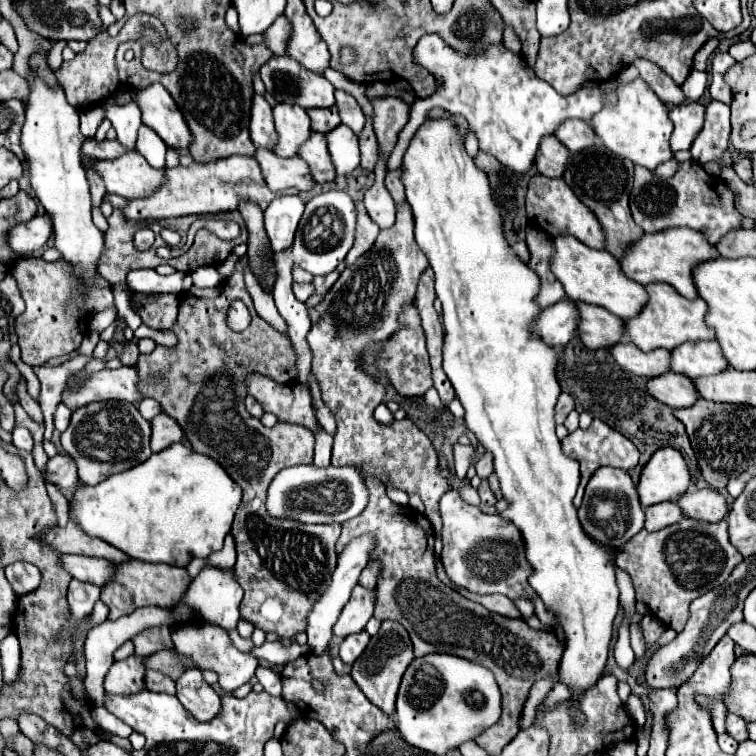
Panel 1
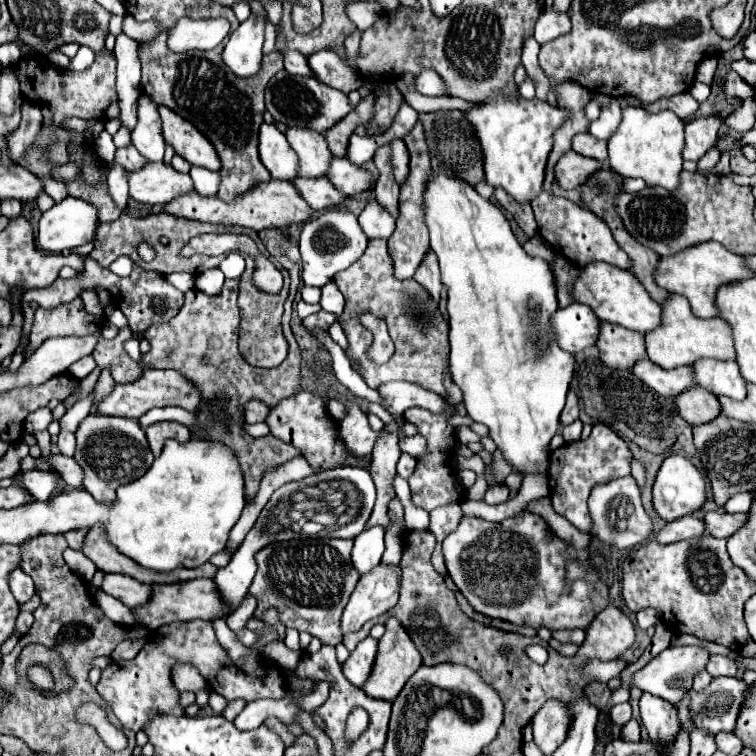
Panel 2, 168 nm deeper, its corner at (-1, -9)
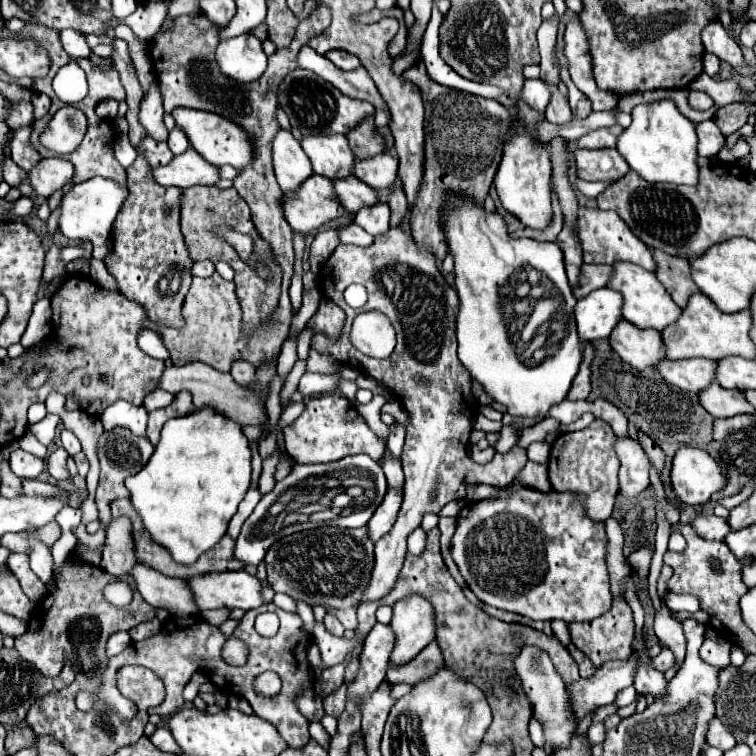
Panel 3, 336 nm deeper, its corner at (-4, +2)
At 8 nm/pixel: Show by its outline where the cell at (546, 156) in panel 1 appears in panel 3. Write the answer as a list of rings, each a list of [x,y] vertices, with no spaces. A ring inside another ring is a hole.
[[[576,149],[574,159],[576,173],[584,181],[616,181],[630,169],[616,149]]]

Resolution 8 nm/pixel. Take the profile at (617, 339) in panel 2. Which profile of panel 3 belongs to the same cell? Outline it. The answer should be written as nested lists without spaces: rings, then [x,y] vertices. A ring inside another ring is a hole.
[[[626,319],[618,321],[610,335],[610,345],[624,363],[638,371],[654,367],[656,361],[664,359],[664,343],[660,333],[656,329],[640,329]]]

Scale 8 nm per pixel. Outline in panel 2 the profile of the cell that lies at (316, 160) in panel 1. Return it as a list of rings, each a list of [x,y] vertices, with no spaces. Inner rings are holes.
[[[333,158],[327,178],[347,196],[357,196],[373,188],[373,174],[365,168],[349,164],[347,158]]]

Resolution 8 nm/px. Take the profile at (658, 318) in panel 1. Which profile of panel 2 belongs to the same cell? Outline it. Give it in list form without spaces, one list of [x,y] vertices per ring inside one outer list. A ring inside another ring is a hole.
[[[671,294],[667,304],[663,304],[663,320],[661,326],[649,332],[647,336],[647,356],[651,362],[655,362],[661,368],[677,368],[677,366],[693,366],[701,358],[713,358],[713,360],[735,360],[735,348],[733,348],[733,332],[721,318],[697,318],[689,302],[679,296]]]

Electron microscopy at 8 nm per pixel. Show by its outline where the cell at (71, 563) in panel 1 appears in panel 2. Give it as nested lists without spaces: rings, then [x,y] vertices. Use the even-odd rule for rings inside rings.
[[[105,574],[101,590],[115,596],[129,608],[137,608],[137,604],[145,604],[145,600],[151,596],[149,584],[141,584],[125,574]]]

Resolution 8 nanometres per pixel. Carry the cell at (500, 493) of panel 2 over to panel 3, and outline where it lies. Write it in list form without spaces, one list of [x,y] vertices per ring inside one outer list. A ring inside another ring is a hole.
[[[528,461],[524,465],[524,469],[516,475],[514,483],[526,485],[526,487],[534,487],[534,489],[538,489],[542,493],[550,491],[550,481],[548,481],[546,465],[538,465],[538,463],[532,463],[532,461]]]

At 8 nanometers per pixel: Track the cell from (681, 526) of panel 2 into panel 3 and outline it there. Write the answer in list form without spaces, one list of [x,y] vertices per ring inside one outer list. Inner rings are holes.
[[[698,513],[690,525],[702,539],[712,539],[712,541],[724,541],[728,531],[732,531],[726,519],[720,519],[712,513]]]

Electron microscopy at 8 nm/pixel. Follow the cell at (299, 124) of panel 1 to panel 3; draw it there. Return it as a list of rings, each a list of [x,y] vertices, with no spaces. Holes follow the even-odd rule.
[[[332,133],[332,135],[306,135],[300,141],[304,153],[312,161],[314,173],[328,177],[328,179],[338,179],[338,177],[348,177],[354,155],[348,147],[348,141],[344,135]]]

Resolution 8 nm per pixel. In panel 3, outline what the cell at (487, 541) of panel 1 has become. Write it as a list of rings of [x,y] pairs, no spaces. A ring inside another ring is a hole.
[[[512,485],[512,493],[508,495],[500,495],[498,499],[484,499],[484,501],[476,501],[476,503],[468,503],[462,507],[462,511],[458,513],[458,523],[456,523],[456,533],[452,537],[452,559],[458,565],[462,577],[466,579],[468,587],[472,589],[472,593],[486,605],[492,605],[496,609],[504,609],[504,611],[512,611],[536,621],[554,621],[554,619],[562,619],[566,623],[574,623],[574,621],[592,621],[600,615],[604,615],[610,605],[612,605],[612,595],[610,595],[610,583],[608,583],[608,571],[606,571],[606,547],[608,547],[608,537],[604,531],[604,523],[596,523],[588,517],[584,517],[584,513],[580,513],[580,505],[572,505],[570,501],[572,497],[568,497],[568,493],[540,493],[536,489],[528,489],[522,485]]]

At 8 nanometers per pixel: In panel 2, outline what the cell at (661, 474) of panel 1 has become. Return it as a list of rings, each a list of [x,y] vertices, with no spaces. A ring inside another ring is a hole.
[[[669,456],[665,458],[657,480],[653,484],[653,506],[657,510],[657,514],[661,518],[665,518],[667,522],[677,520],[681,516],[687,516],[691,512],[697,512],[703,508],[707,496],[705,496],[705,478],[701,476],[701,472],[685,458],[685,456]]]

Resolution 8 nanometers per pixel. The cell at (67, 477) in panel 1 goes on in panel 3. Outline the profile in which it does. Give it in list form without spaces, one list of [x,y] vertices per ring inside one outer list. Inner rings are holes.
[[[16,449],[10,453],[10,467],[20,479],[36,479],[44,471],[46,463],[44,463],[44,459],[36,457],[32,453]]]

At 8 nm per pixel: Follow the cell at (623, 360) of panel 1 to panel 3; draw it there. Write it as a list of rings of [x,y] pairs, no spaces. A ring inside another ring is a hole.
[[[662,359],[656,365],[656,371],[664,377],[666,383],[690,393],[700,393],[702,389],[706,389],[714,381],[714,369],[716,363],[708,359]]]

